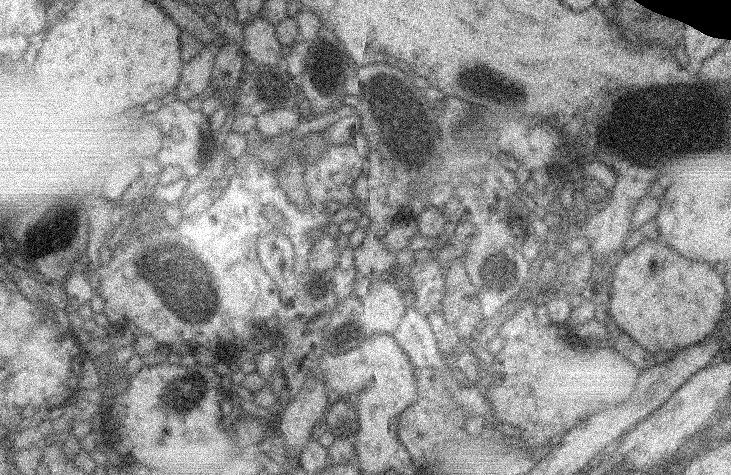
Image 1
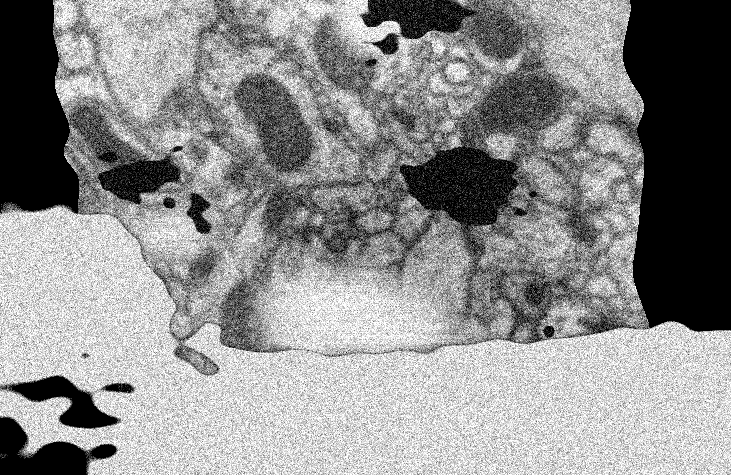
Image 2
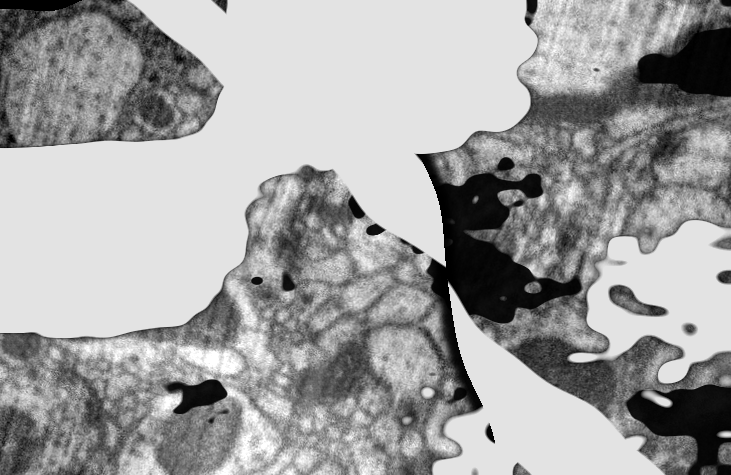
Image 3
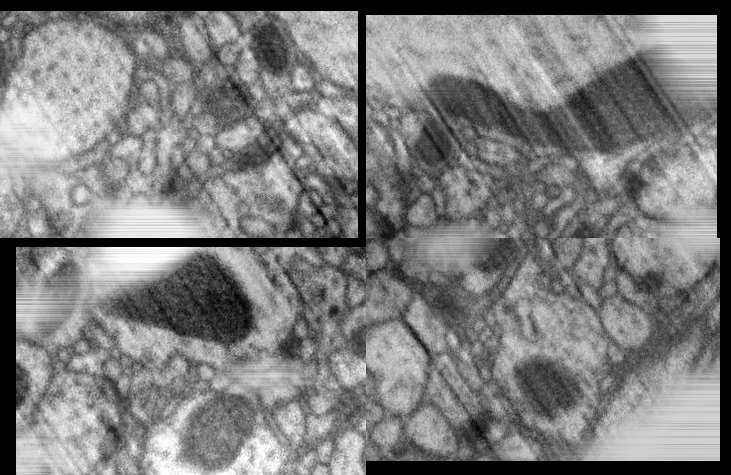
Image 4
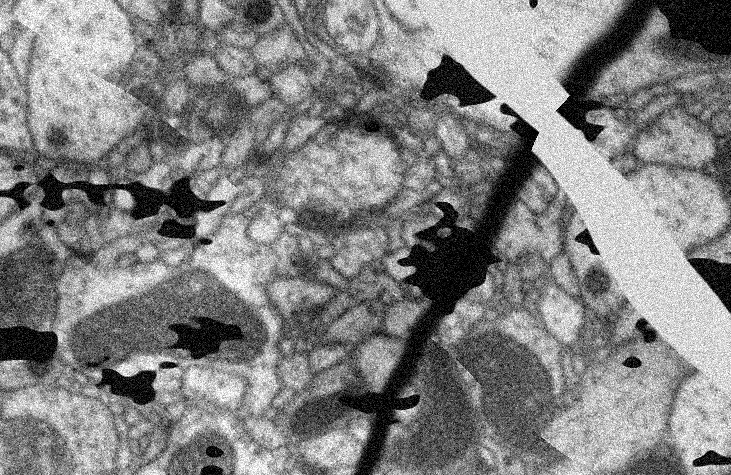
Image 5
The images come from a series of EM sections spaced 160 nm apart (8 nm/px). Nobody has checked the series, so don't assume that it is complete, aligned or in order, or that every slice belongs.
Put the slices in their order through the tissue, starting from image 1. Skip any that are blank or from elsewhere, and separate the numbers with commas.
1, 4, 3, 5, 2

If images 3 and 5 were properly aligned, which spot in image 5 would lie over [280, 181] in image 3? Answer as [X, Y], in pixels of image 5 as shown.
[261, 184]

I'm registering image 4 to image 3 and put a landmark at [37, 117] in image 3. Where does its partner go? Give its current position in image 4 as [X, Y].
[40, 109]

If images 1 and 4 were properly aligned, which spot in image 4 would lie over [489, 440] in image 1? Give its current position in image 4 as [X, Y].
[524, 416]

